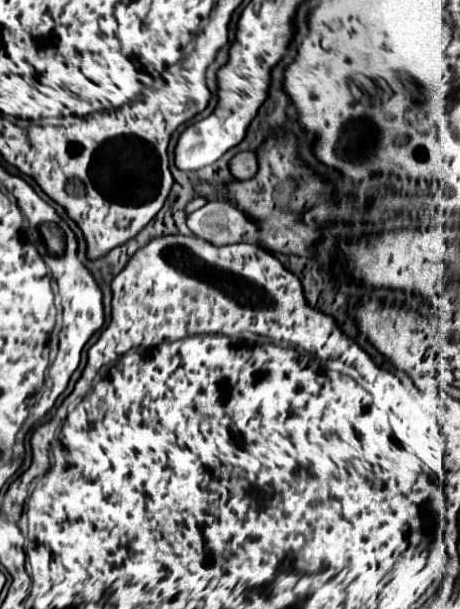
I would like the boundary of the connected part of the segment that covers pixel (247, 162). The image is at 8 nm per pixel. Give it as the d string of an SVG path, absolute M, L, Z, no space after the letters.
M241 152L231 160L231 174L239 180L249 180L257 174L257 156L253 152Z

